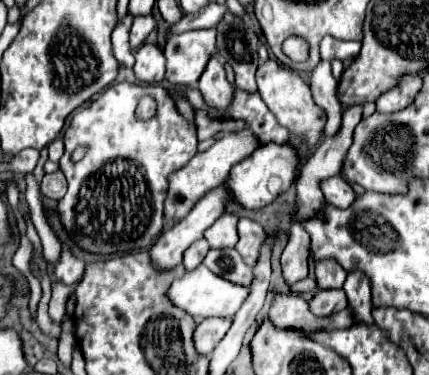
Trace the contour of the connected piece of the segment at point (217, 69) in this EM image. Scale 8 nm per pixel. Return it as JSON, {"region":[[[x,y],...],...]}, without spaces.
{"region":[[[214,54],[208,64],[204,74],[198,80],[198,90],[202,92],[204,100],[208,102],[208,106],[216,108],[218,112],[224,112],[232,100],[232,92],[234,86],[226,80],[226,72],[224,72],[224,64],[218,58],[218,54]]]}

